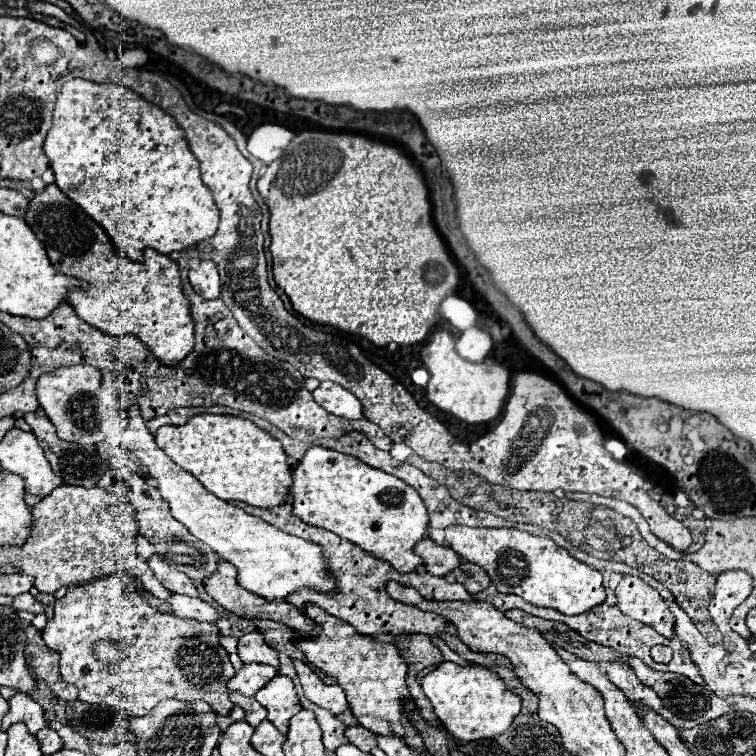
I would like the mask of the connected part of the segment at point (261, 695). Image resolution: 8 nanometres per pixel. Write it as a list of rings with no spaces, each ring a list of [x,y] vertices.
[[[275,676],[255,694],[255,700],[267,708],[267,720],[273,722],[283,734],[289,730],[289,720],[301,710],[295,686],[287,676]]]

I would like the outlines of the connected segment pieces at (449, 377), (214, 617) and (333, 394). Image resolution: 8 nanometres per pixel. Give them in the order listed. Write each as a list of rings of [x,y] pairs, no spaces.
[[[435,330],[421,350],[423,366],[429,372],[427,398],[441,410],[457,416],[467,424],[495,420],[509,396],[509,370],[503,364],[475,364],[455,352],[455,336],[447,330]]]
[[[173,594],[169,598],[169,606],[173,608],[173,614],[185,620],[199,620],[199,622],[211,622],[215,624],[221,614],[207,602],[203,602],[201,598],[189,598],[189,596],[181,596],[181,594]]]
[[[321,382],[321,386],[313,392],[317,404],[321,404],[327,412],[341,416],[341,418],[363,418],[361,402],[355,394],[341,388],[335,382]]]

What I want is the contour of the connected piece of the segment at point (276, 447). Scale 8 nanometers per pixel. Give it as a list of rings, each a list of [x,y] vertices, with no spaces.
[[[201,414],[183,426],[161,426],[155,440],[171,460],[191,472],[205,490],[225,502],[275,508],[283,504],[289,494],[293,478],[281,442],[245,418]]]

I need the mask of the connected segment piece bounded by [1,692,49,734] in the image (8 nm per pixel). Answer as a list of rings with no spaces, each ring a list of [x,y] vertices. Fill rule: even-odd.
[[[17,692],[9,700],[9,704],[11,704],[11,710],[9,710],[9,714],[2,720],[1,730],[4,732],[11,725],[18,722],[23,722],[29,728],[31,734],[37,734],[39,730],[43,730],[43,728],[49,726],[47,720],[45,720],[45,716],[43,716],[43,708],[31,696],[27,696],[23,692]]]

